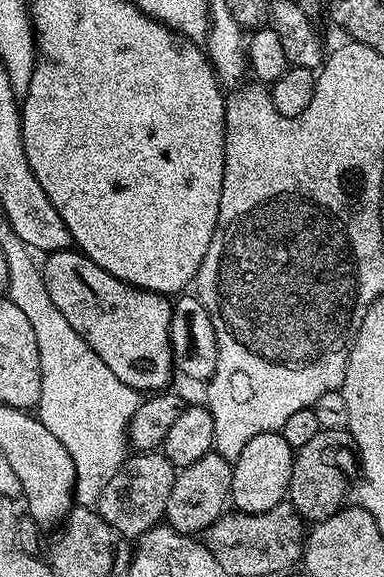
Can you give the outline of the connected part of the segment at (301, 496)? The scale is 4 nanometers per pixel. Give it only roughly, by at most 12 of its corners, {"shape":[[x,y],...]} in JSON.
{"shape":[[322,428],[294,451],[287,500],[326,520],[350,495],[337,459],[348,431]]}

